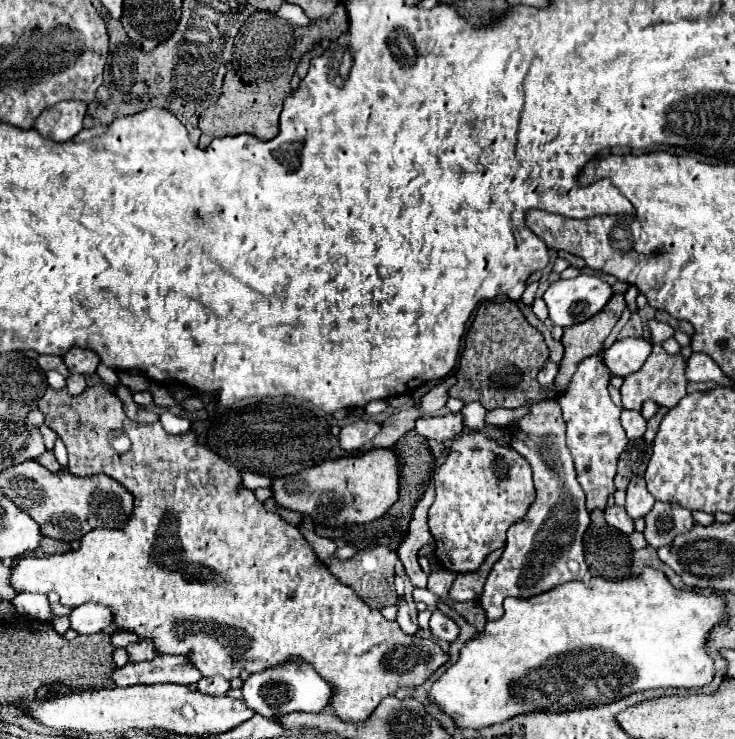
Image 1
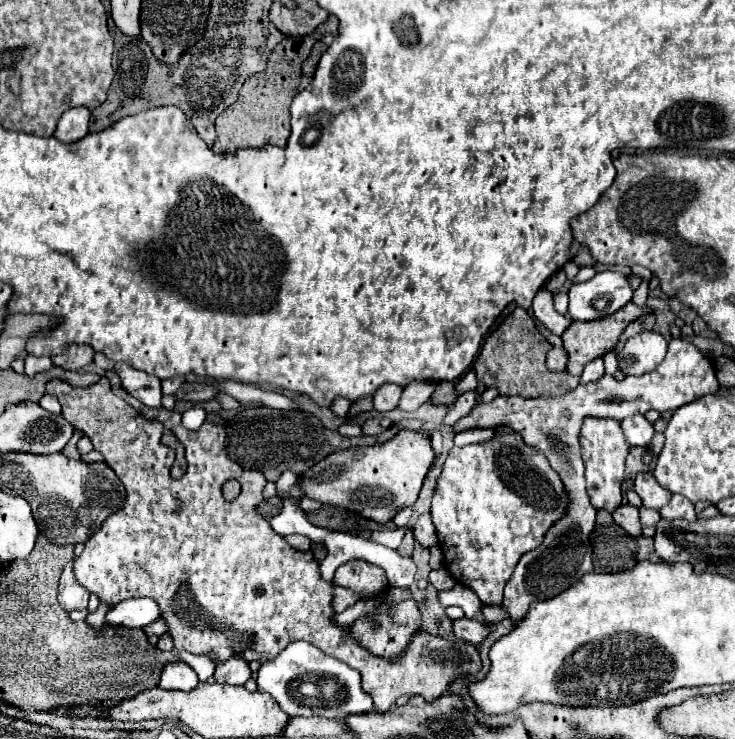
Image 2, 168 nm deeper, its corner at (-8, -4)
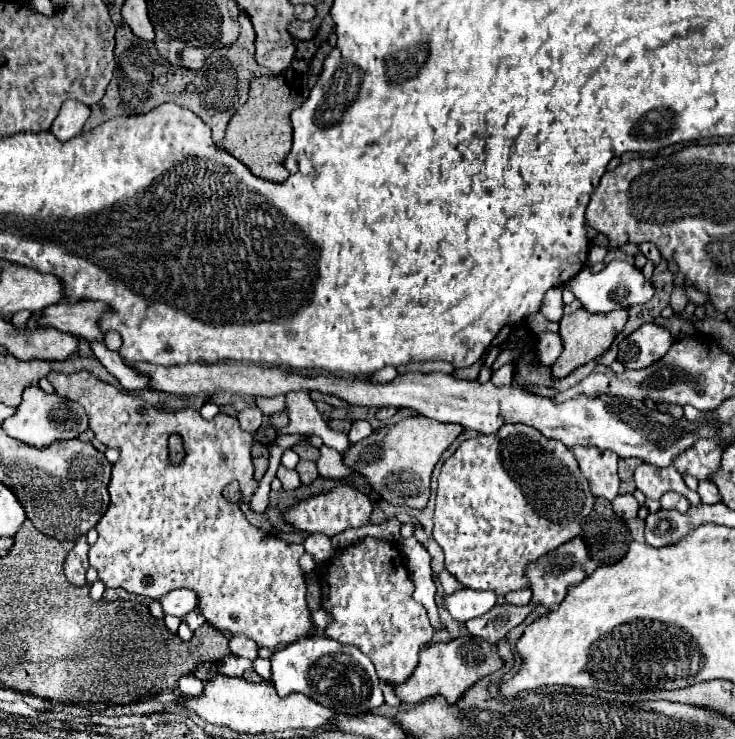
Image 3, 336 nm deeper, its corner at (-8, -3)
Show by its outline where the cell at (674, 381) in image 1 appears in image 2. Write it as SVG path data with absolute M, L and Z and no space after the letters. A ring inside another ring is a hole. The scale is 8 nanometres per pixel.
M672 340L668 344L666 358L662 364L644 376L626 376L622 382L610 376L602 376L598 382L580 384L576 390L556 396L556 398L536 398L526 400L520 396L498 396L494 402L484 404L478 402L472 408L472 424L468 428L504 428L518 432L524 442L536 450L540 450L554 472L558 472L564 490L568 490L568 512L552 524L546 532L542 544L530 552L526 552L514 568L512 578L504 588L502 606L508 612L512 622L524 618L524 612L532 602L548 600L572 584L576 584L584 574L594 572L592 566L592 546L590 532L594 528L596 510L590 504L590 496L586 492L586 476L584 462L580 456L580 428L584 416L612 416L616 420L624 420L626 416L646 414L648 410L678 410L680 406L718 392L718 380L712 360L708 360L694 344L686 340Z

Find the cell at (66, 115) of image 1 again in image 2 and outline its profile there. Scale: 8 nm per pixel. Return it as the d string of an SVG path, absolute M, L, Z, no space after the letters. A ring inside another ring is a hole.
M84 106L70 108L68 112L64 112L60 116L54 136L60 142L66 142L66 144L84 138L88 134L88 118L90 118L90 110L88 108L84 108Z

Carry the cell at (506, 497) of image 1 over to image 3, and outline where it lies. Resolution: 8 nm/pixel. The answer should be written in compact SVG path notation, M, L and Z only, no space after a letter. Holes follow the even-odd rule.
M504 425L504 427L500 427L500 431L496 435L478 435L474 439L464 441L456 449L456 453L450 459L446 459L442 473L438 477L438 495L436 495L436 509L434 509L434 539L444 549L446 569L458 579L458 583L462 587L476 589L476 591L494 591L498 597L504 597L506 593L510 593L514 589L530 587L530 579L526 577L526 567L530 563L536 563L542 555L558 549L560 545L568 543L570 539L578 537L582 531L582 525L584 525L586 517L592 513L592 509L594 509L594 495L590 491L588 479L580 473L574 453L564 443L560 443L556 439L548 439L540 431L536 431L534 427L528 427L528 425Z

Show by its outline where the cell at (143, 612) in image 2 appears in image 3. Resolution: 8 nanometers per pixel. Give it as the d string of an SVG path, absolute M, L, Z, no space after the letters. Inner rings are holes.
M192 589L170 591L160 601L162 601L164 613L166 615L176 615L176 617L184 617L186 613L190 613L198 607L198 595Z

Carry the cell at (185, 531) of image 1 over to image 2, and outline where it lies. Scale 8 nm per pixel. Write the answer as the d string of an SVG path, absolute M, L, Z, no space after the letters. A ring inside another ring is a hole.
M100 378L88 388L72 388L60 380L50 380L46 384L46 394L58 398L64 420L68 420L76 430L86 432L94 444L94 450L104 456L104 462L116 472L126 488L124 508L102 524L102 528L84 544L84 552L74 560L76 582L90 594L96 594L102 604L110 606L132 596L148 596L156 600L160 612L164 614L160 618L166 622L166 632L172 636L178 652L190 652L194 656L214 654L216 664L226 662L230 656L242 656L246 662L264 664L266 660L276 658L290 642L306 640L324 654L334 656L360 672L362 690L372 696L374 712L388 712L400 696L422 696L424 700L432 702L446 692L454 678L466 672L478 672L482 668L476 646L462 640L458 646L454 640L416 632L400 656L386 660L384 656L376 656L364 648L350 634L350 624L336 624L336 612L332 608L334 584L322 578L312 552L294 550L288 546L284 536L276 534L270 520L260 514L258 508L264 500L262 488L266 486L266 478L262 472L244 470L228 458L224 448L224 426L204 422L196 432L188 432L184 426L172 428L174 436L186 450L188 462L186 474L174 480L168 472L168 450L160 444L164 434L162 422L142 418L132 406L110 390L108 378ZM230 478L236 478L242 486L236 500L224 500L222 496L222 486Z

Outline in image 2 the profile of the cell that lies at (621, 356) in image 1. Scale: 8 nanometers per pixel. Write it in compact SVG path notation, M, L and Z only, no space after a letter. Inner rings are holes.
M640 332L624 344L618 352L618 368L626 376L642 376L664 360L666 356L666 340L656 332Z

